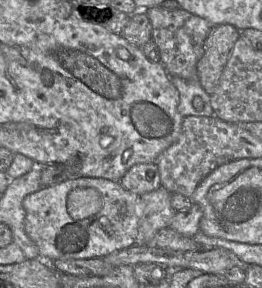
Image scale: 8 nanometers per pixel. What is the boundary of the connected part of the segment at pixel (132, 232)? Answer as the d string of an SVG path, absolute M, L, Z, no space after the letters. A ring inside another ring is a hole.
M74 177L27 195L23 200L25 210L25 232L37 245L41 260L53 266L52 261L58 259L91 259L104 257L114 251L135 245L138 232L139 217L137 202L141 196L124 189L120 182L97 177ZM75 188L94 188L102 197L102 209L96 214L83 220L73 219L67 211L67 196Z

